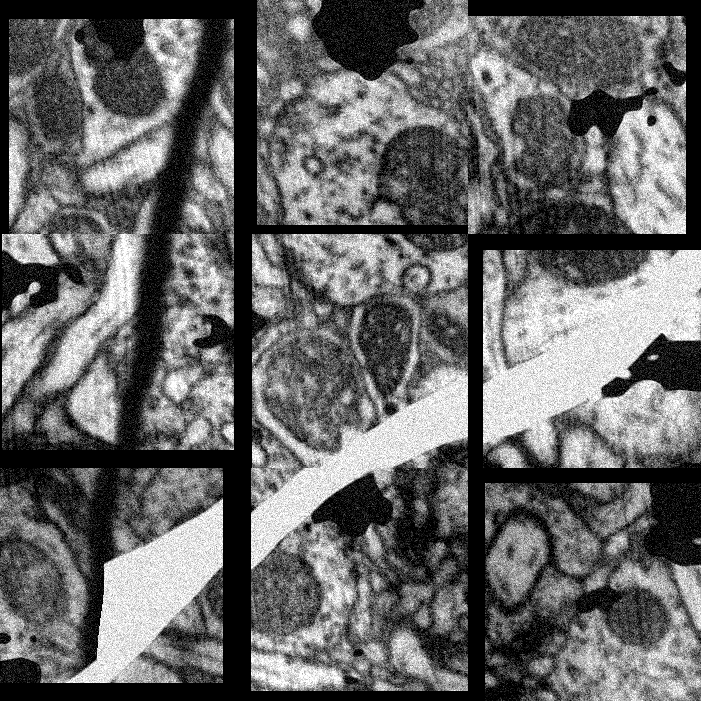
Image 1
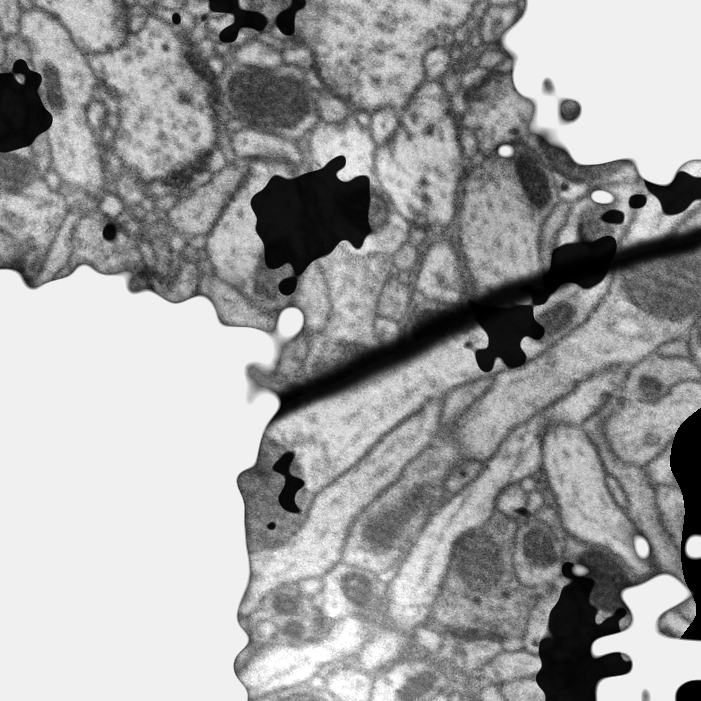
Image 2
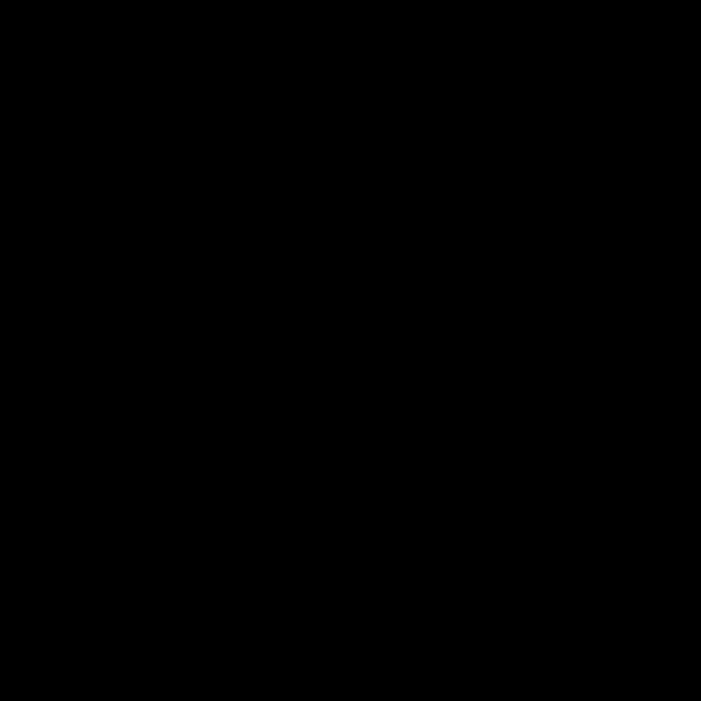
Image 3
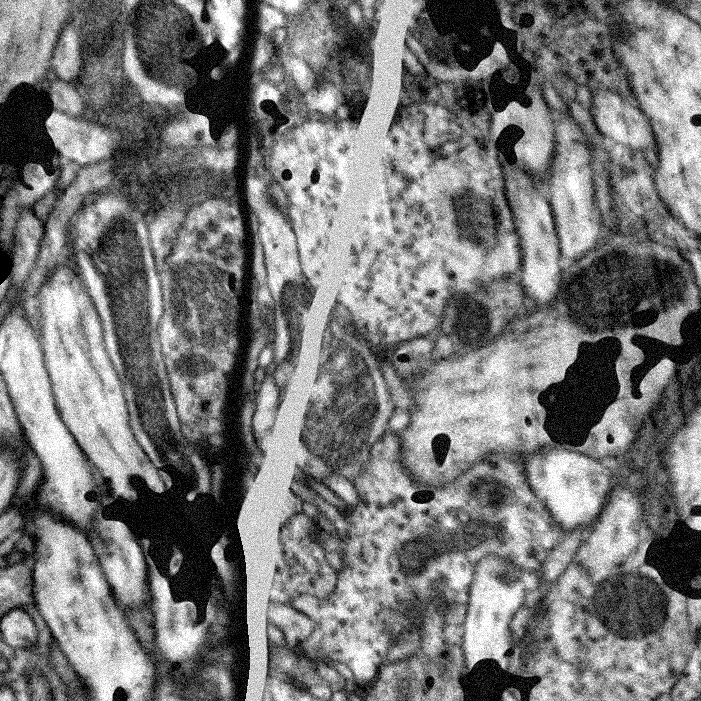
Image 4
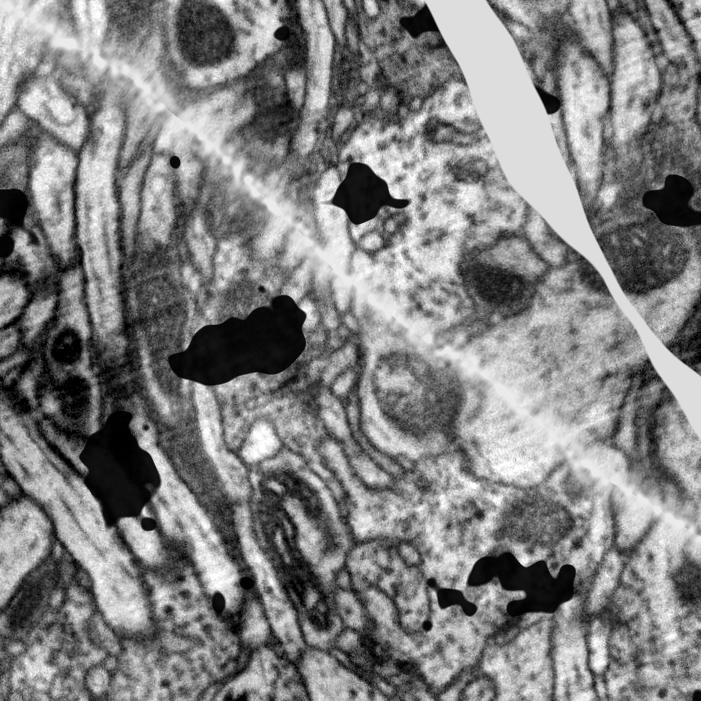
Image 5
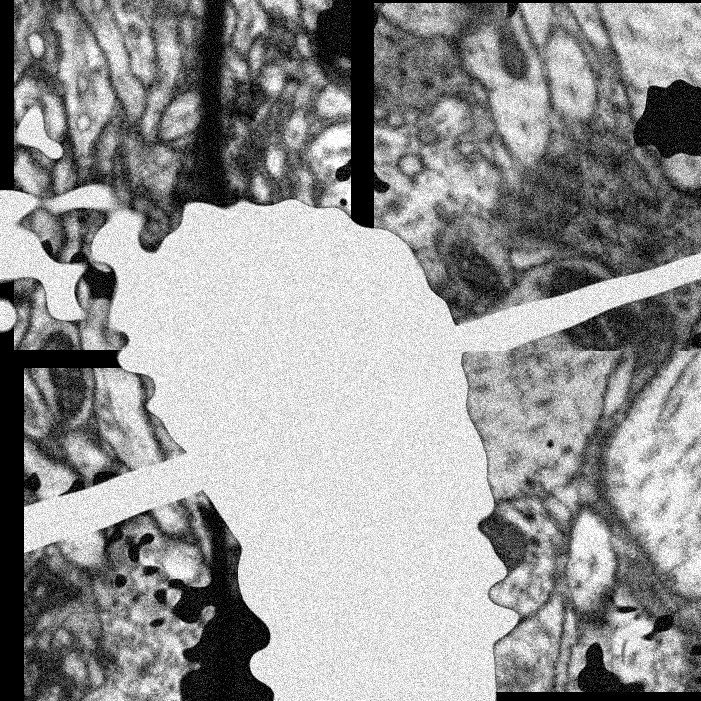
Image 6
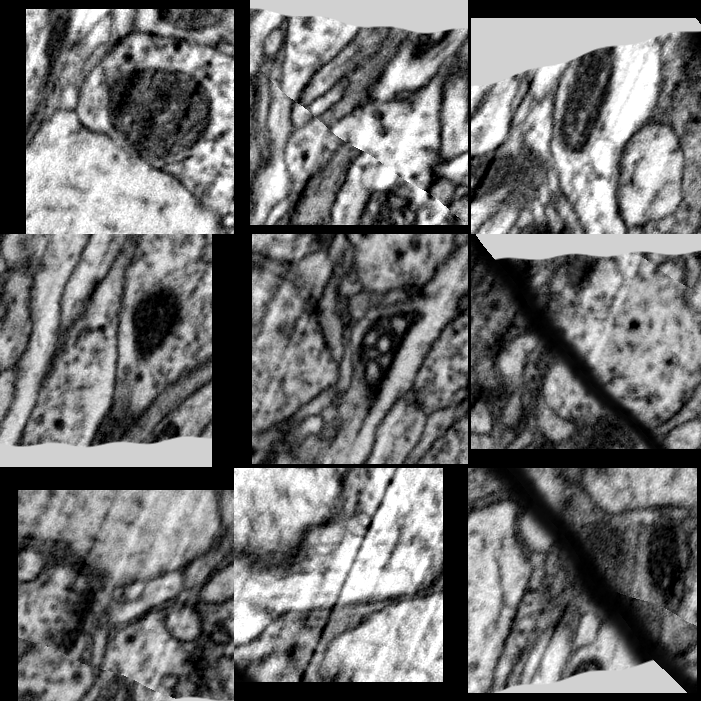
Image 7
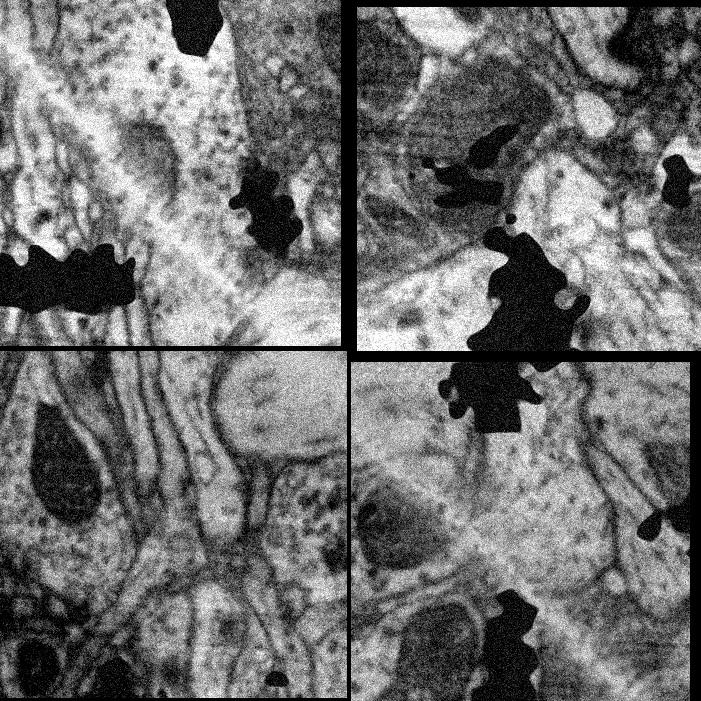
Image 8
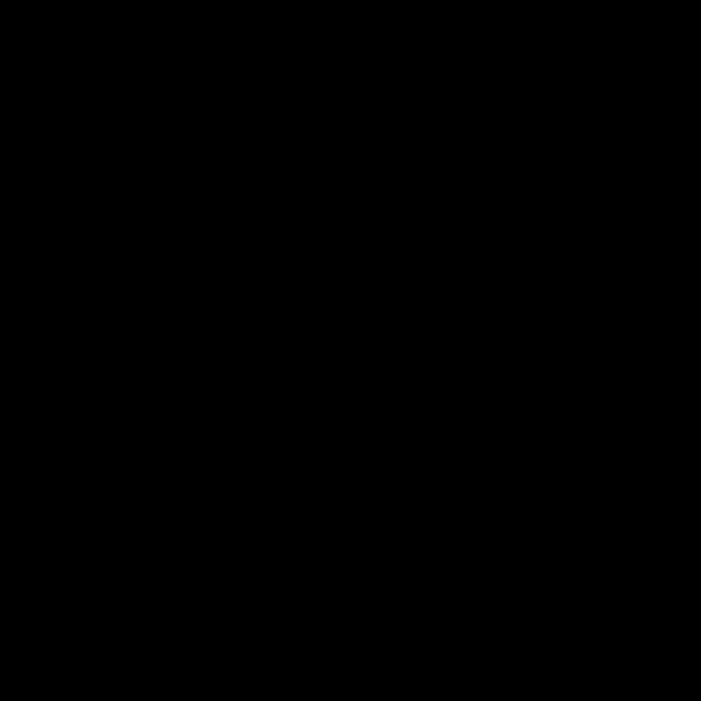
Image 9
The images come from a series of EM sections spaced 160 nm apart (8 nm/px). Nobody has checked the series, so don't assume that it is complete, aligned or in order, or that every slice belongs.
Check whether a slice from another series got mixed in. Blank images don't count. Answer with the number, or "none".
2

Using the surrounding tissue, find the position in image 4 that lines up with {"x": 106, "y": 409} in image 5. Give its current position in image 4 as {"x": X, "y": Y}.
{"x": 75, "y": 387}

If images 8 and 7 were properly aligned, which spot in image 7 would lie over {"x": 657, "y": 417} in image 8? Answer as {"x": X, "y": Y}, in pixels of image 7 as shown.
{"x": 294, "y": 481}

